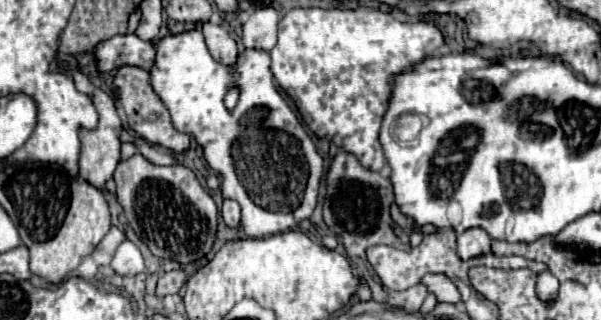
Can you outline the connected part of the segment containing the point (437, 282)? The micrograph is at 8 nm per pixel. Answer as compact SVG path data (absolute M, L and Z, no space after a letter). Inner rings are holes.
M430 273L422 279L422 283L428 287L430 293L436 295L438 303L458 303L460 301L458 287L452 283L450 277L442 273Z

